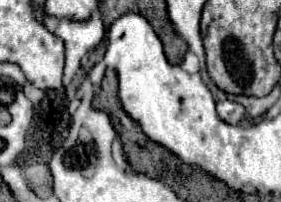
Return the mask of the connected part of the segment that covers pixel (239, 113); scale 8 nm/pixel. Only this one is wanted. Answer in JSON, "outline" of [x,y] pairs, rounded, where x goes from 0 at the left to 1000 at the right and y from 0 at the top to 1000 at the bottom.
{"outline":[[[794,500],[794,510],[772,510],[772,569],[808,599],[808,609],[851,609],[865,579],[872,579],[872,530],[836,510],[836,500]]]}

